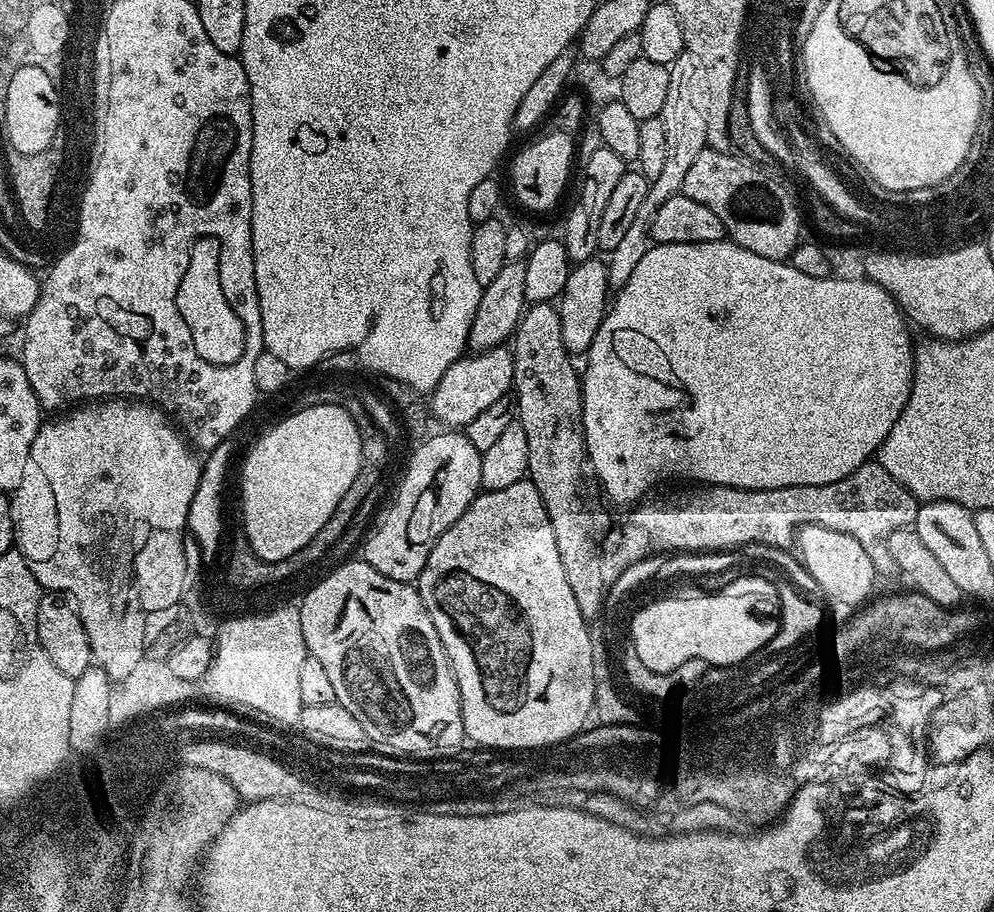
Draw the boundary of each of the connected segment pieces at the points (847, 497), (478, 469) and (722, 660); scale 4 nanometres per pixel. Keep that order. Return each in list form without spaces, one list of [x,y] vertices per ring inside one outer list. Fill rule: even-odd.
[[[869,462],[858,466],[854,474],[846,474],[838,482],[830,482],[826,486],[786,486],[785,488],[717,488],[715,486],[696,490],[693,496],[680,500],[677,504],[648,504],[635,509],[635,523],[649,531],[651,543],[658,549],[681,552],[719,552],[721,550],[740,550],[743,544],[765,544],[768,548],[793,547],[798,530],[804,524],[821,524],[830,530],[838,530],[842,534],[850,534],[866,554],[870,554],[870,562],[877,573],[893,571],[892,551],[888,548],[888,540],[900,528],[916,523],[916,515],[920,509],[912,491],[902,486],[878,462]]]
[[[442,430],[438,436],[429,435],[423,443],[417,443],[416,453],[408,460],[408,469],[400,480],[400,489],[392,500],[392,505],[377,518],[364,540],[362,558],[378,574],[386,574],[386,578],[412,582],[420,575],[426,566],[430,550],[436,545],[437,538],[446,531],[472,505],[481,491],[482,478],[481,453],[470,442],[467,434],[460,430]]]
[[[720,592],[717,596],[672,596],[669,600],[656,600],[645,608],[640,608],[632,616],[631,647],[652,671],[672,673],[690,659],[705,659],[709,666],[743,665],[756,653],[769,647],[773,635],[762,637],[760,632],[768,626],[762,622],[763,615],[750,614],[750,595],[731,596]]]

